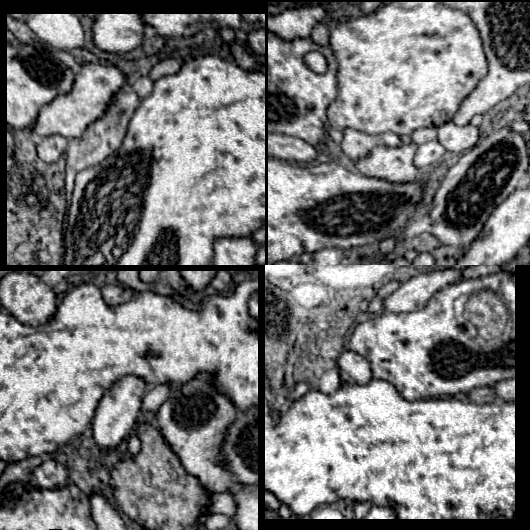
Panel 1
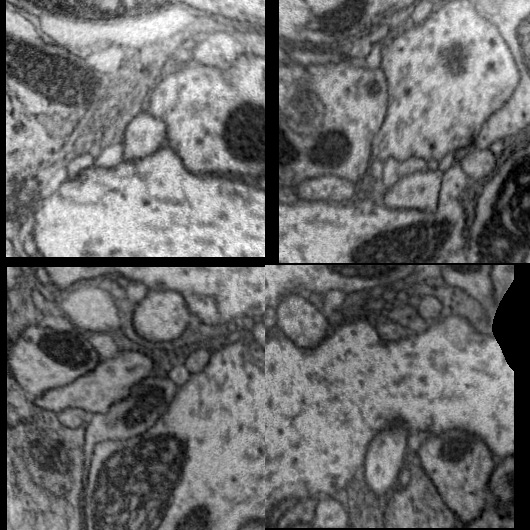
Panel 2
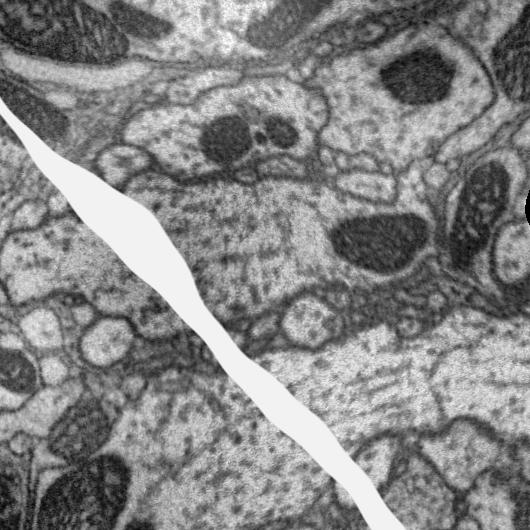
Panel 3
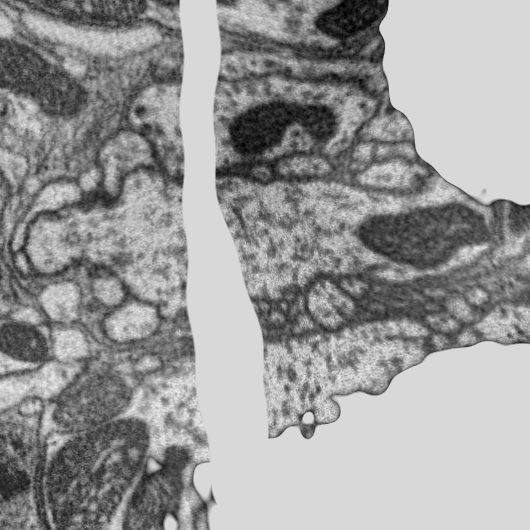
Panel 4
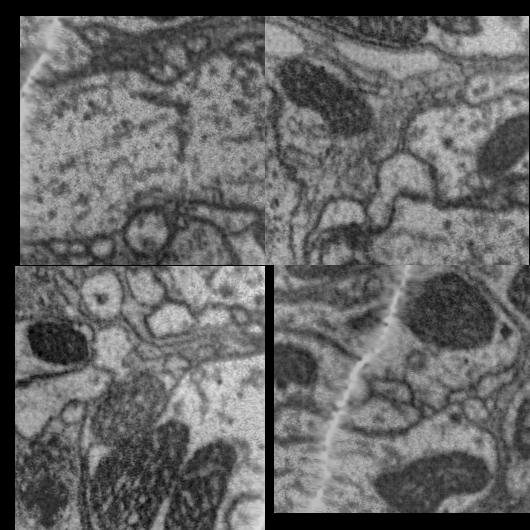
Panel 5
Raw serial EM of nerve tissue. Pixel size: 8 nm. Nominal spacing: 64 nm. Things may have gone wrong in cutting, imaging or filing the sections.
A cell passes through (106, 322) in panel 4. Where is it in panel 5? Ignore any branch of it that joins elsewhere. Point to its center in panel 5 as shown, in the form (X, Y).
(169, 319)

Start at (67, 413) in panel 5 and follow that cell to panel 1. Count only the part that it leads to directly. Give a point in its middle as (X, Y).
(51, 150)

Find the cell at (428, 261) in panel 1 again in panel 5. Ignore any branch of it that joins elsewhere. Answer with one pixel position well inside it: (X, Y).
(197, 45)

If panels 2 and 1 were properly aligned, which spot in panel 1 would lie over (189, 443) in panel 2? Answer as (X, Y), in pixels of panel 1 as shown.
(158, 146)

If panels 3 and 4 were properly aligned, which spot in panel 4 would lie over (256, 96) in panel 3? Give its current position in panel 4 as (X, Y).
(312, 89)

